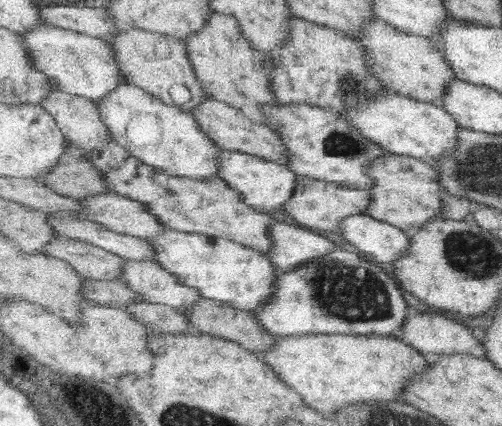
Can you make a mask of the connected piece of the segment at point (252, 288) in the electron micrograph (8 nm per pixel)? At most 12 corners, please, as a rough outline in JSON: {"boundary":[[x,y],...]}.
{"boundary":[[172,229],[156,261],[204,298],[255,311],[277,291],[265,252]]}

